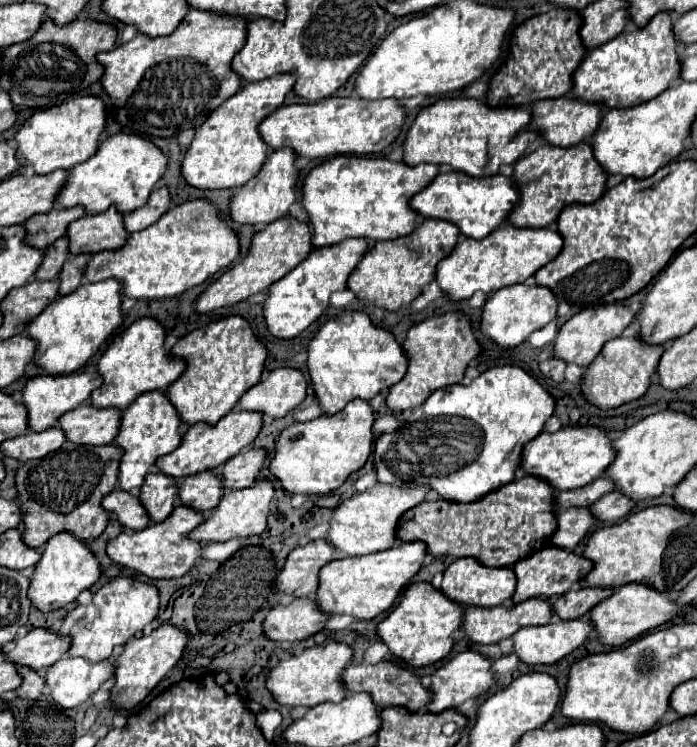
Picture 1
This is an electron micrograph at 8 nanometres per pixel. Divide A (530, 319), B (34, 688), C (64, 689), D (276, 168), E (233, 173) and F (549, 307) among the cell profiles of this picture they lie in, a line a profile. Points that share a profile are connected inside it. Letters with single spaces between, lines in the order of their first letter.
A F
B
C
D
E

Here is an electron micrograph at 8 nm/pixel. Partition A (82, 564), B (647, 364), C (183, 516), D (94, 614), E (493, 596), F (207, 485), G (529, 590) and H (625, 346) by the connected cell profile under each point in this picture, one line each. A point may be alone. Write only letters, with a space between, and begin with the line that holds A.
A
B H
C
D
E
F
G

